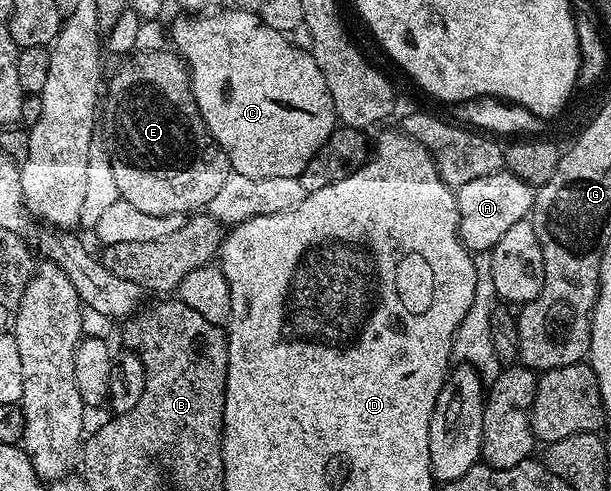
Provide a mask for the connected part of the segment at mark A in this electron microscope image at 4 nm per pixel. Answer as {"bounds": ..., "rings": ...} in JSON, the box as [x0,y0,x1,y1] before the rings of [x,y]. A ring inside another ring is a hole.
{"bounds":[455,171,534,250],"rings":[[[507,171],[486,175],[482,179],[470,179],[470,183],[459,186],[455,194],[461,238],[480,249],[492,250],[498,239],[502,239],[502,235],[514,227],[514,223],[525,220],[531,214],[534,204],[533,186]]]}

